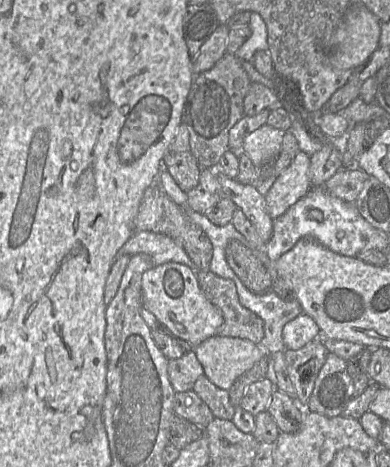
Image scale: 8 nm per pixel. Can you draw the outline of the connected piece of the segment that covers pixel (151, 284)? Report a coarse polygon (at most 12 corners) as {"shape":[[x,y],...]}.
{"shape":[[166,263],[142,275],[143,307],[197,347],[221,311],[196,272]]}

